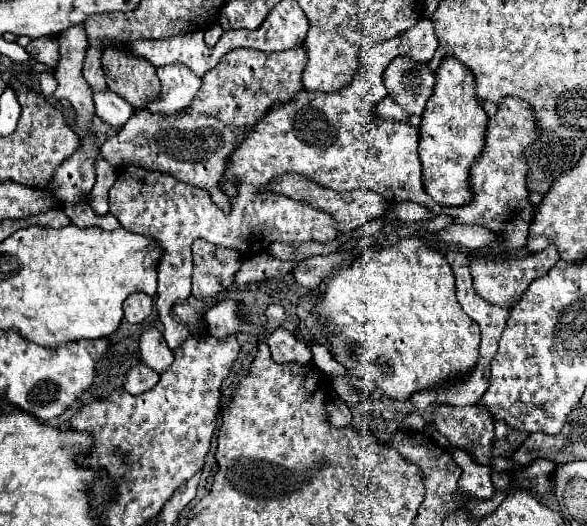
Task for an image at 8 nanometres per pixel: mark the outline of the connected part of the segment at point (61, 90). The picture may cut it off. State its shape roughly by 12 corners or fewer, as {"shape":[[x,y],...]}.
{"shape":[[83,24],[57,36],[57,100],[77,112],[77,128],[91,126],[91,86],[81,76],[89,48]]}

